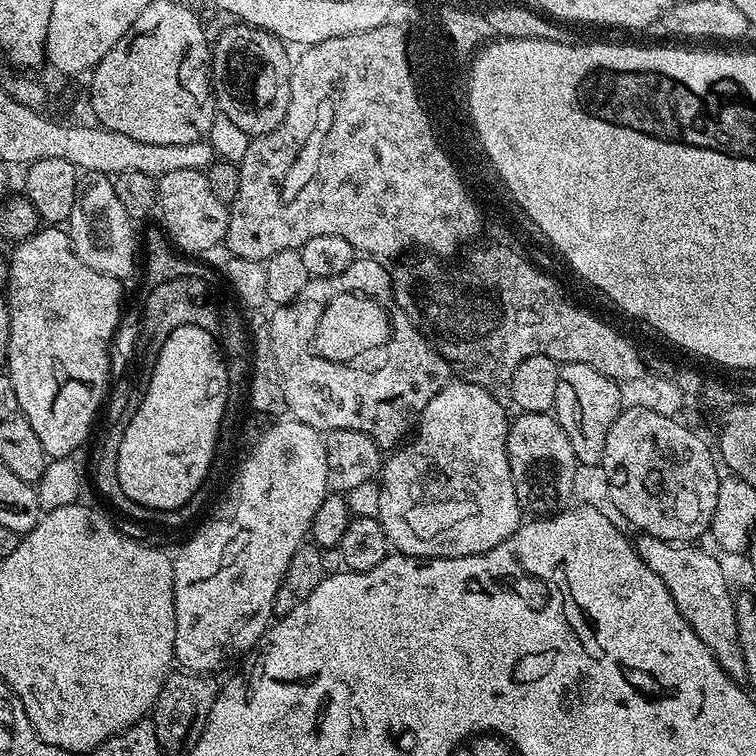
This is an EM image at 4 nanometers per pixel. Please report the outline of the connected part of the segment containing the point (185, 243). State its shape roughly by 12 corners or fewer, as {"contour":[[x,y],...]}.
{"contour":[[207,171],[159,177],[163,231],[189,257],[224,244],[230,208]]}

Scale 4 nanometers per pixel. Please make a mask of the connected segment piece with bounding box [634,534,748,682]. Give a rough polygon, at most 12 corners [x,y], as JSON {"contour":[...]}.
{"contour":[[637,535],[636,553],[731,680],[747,681],[715,555]]}

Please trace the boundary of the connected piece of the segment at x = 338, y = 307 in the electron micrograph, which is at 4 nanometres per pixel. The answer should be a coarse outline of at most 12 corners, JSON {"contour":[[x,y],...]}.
{"contour":[[359,292],[330,298],[315,351],[349,362],[389,343],[390,312]]}

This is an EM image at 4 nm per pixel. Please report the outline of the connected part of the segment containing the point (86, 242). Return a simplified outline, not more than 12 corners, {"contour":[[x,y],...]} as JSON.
{"contour":[[107,172],[79,173],[66,222],[74,254],[127,281],[137,225]]}

